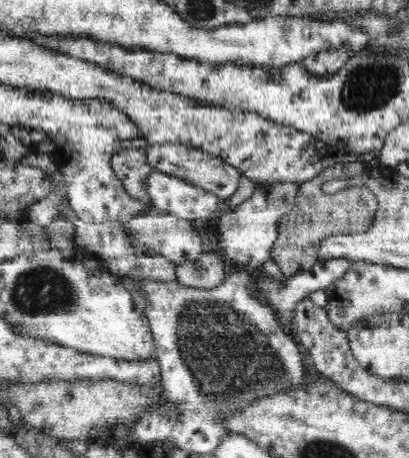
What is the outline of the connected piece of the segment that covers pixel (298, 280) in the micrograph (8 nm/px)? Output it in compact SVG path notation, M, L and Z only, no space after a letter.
M332 258L324 260L323 262L316 262L310 271L298 272L296 275L287 276L287 280L281 282L276 278L268 278L262 275L261 272L256 271L255 275L255 290L261 299L270 307L273 307L276 319L289 332L293 333L294 328L294 313L292 309L296 309L297 303L302 301L306 296L309 296L313 291L325 290L334 285L337 279L344 277L346 270L349 269L351 262L344 258Z

